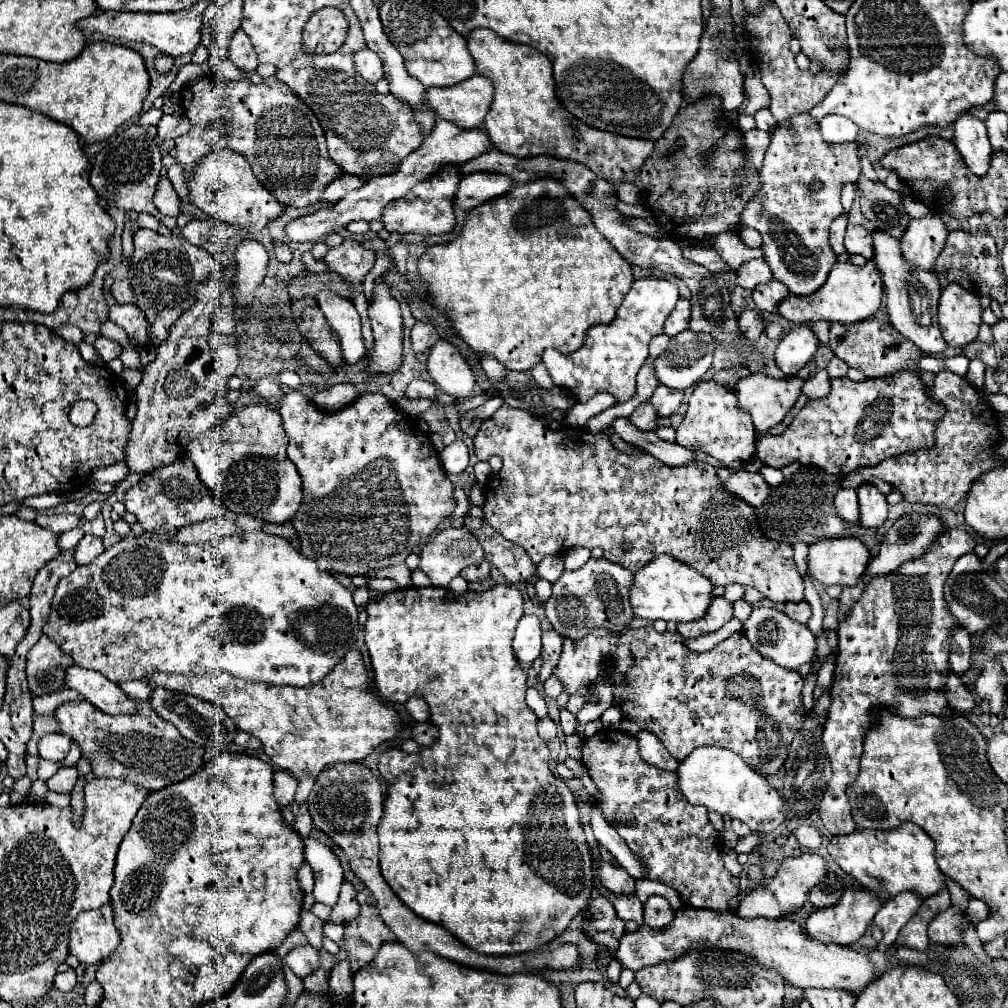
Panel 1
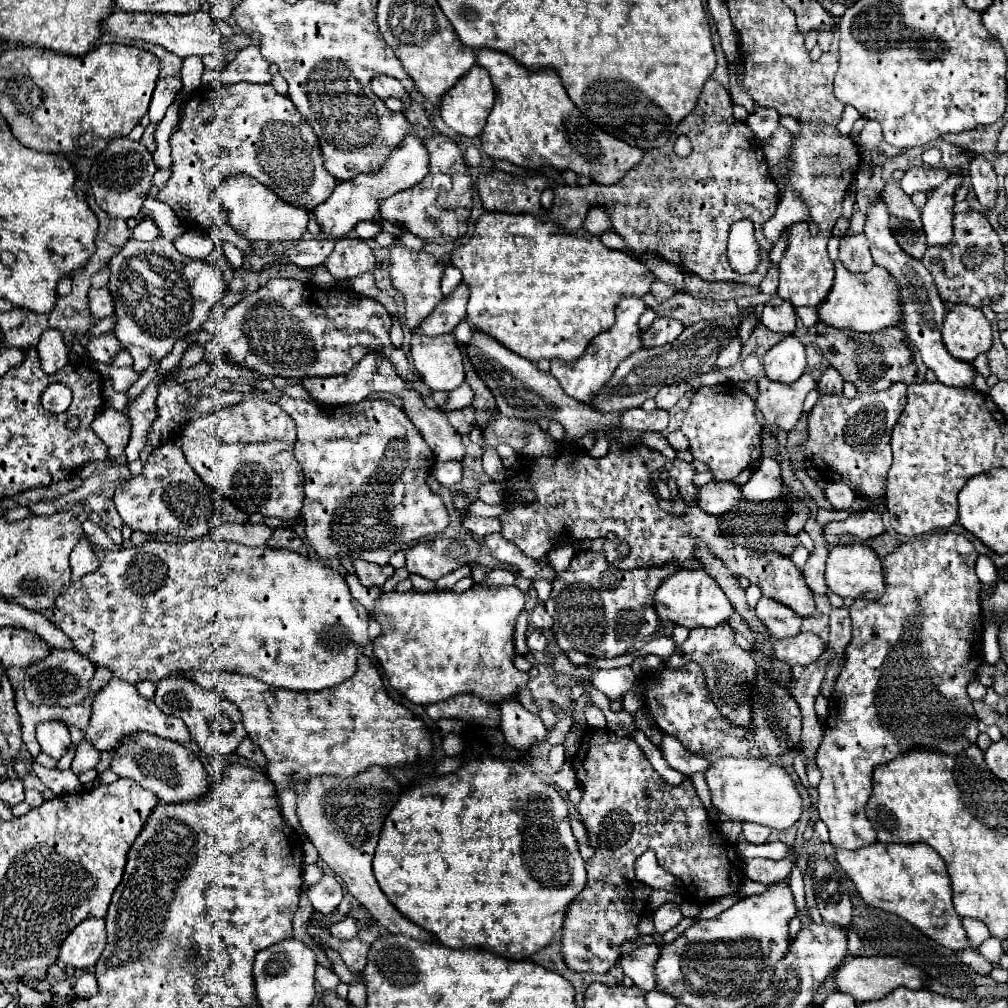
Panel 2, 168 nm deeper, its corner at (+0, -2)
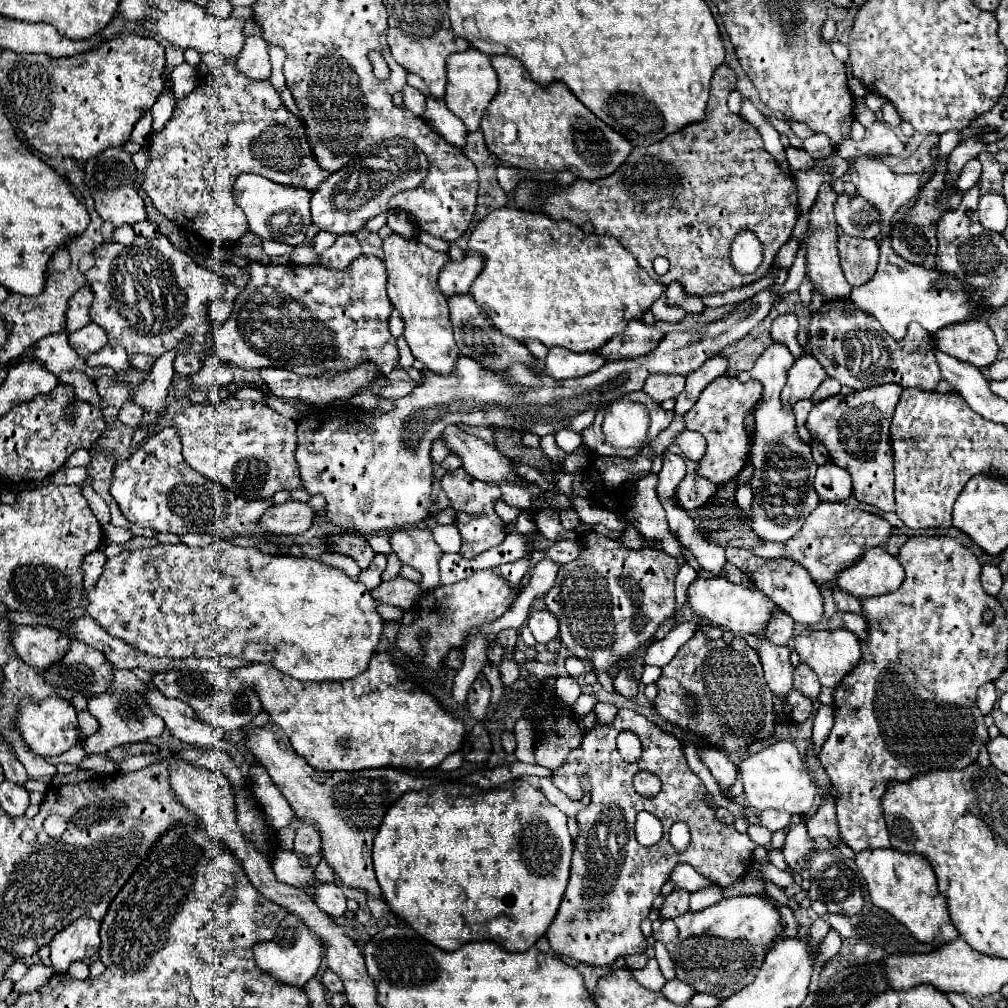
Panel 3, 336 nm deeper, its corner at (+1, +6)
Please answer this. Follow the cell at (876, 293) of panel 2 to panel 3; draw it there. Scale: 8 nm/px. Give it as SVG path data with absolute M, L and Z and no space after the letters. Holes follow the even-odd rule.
M886 236L884 250L880 252L878 272L874 274L874 278L868 284L854 288L850 298L860 310L872 314L894 340L902 340L906 336L910 322L920 322L930 334L934 334L950 324L982 318L984 314L980 314L976 308L980 306L980 308L988 310L988 304L976 302L972 298L974 290L978 290L978 288L970 286L968 282L964 282L956 276L948 276L944 272L938 272L936 268L928 270L924 266L914 266L914 264L902 260L892 250L890 236Z

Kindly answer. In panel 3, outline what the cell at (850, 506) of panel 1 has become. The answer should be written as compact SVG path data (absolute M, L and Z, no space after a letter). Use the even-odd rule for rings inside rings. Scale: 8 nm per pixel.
M834 462L818 466L814 488L822 502L844 502L852 496L852 480L848 472L838 468Z

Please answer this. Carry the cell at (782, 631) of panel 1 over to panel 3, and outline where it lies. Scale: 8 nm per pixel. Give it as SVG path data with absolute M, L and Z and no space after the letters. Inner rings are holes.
M844 628L834 630L834 632L804 630L802 634L798 634L794 638L794 650L800 656L800 662L808 664L818 674L820 684L822 686L830 686L830 688L834 688L836 684L840 684L840 680L848 672L852 672L852 668L860 660L860 640L856 638L854 632L848 632Z

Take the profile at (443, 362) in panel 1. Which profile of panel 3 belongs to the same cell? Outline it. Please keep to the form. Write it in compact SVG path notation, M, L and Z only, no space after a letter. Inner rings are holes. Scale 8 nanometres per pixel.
M398 234L384 238L388 296L404 320L404 338L412 350L412 356L438 374L450 374L458 358L458 346L454 342L452 324L448 318L448 304L438 288L438 274L448 260L450 258L446 252L434 252L418 240L406 240Z

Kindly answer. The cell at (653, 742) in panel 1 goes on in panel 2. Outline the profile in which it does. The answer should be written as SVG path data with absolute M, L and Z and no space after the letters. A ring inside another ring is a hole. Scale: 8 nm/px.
M663 736L661 738L661 754L663 760L683 776L691 776L695 772L705 772L709 768L709 762L693 756L689 750L683 748L679 740L673 740L673 736Z

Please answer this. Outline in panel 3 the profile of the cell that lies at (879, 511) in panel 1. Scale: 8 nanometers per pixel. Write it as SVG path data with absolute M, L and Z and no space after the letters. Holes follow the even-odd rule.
M820 502L804 522L802 530L784 544L784 552L780 558L790 558L798 562L802 568L806 568L806 572L812 576L812 580L820 588L834 590L838 574L844 568L850 568L852 564L856 564L860 556L864 556L866 548L884 546L886 540L890 538L890 532L892 532L892 526L884 518L864 512L858 506L850 506L844 502L840 504Z

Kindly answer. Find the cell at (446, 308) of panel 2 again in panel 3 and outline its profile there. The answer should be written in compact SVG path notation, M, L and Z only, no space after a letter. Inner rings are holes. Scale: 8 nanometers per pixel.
M466 252L464 260L460 262L450 260L440 272L438 278L440 290L444 292L446 298L454 294L466 294L470 290L470 284L482 272L482 268L484 268L484 256L480 256L478 252Z

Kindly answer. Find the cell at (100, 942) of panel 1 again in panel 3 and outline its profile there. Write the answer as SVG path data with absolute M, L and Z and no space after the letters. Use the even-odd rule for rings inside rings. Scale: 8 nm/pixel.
M80 918L50 940L50 964L64 974L76 960L90 960L100 948L100 924L92 918Z

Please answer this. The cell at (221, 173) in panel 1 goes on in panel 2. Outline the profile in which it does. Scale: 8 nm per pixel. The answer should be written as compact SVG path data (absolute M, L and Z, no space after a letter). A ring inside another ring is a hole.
M229 176L219 186L221 202L227 212L229 224L239 236L245 236L249 242L265 240L265 242L281 242L281 240L297 240L305 234L309 212L305 208L295 208L273 194L267 186L261 186L251 176Z

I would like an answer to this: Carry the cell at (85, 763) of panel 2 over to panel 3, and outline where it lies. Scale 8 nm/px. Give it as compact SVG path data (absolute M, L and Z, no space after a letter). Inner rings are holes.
M144 682L140 690L116 690L116 692L104 692L100 696L92 696L88 702L88 710L98 716L100 728L96 734L88 736L82 742L82 748L86 750L86 754L100 754L100 752L108 752L116 746L122 744L132 744L132 742L144 742L148 738L156 738L164 732L166 724L164 720L160 720L160 716L156 716L148 704L144 704L144 696L140 696L140 692L150 692L154 686L152 682Z

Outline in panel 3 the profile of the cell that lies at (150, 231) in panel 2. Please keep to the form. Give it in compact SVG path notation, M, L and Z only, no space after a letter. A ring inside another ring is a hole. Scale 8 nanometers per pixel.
M128 224L126 226L120 226L120 228L114 228L114 232L112 232L112 240L122 242L122 244L130 244L134 238L136 238L134 236L134 230Z

